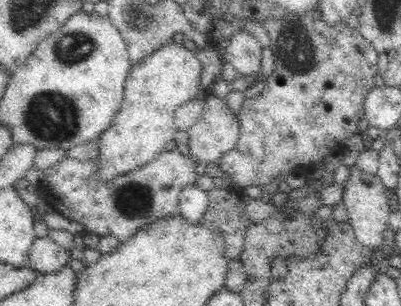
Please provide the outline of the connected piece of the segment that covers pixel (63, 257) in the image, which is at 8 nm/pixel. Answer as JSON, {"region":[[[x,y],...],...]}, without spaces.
{"region":[[[37,237],[27,252],[27,263],[39,274],[60,270],[69,261],[67,250],[62,249],[51,237]]]}

